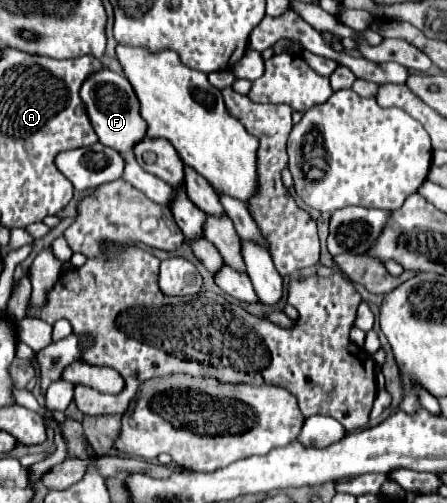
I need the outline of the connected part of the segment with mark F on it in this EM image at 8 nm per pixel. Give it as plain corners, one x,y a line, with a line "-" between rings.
109,69
91,75
81,87
81,99
87,107
91,125
103,145
113,147
119,153
129,153
139,141
145,139
147,123
139,113
139,99
123,75
117,75

